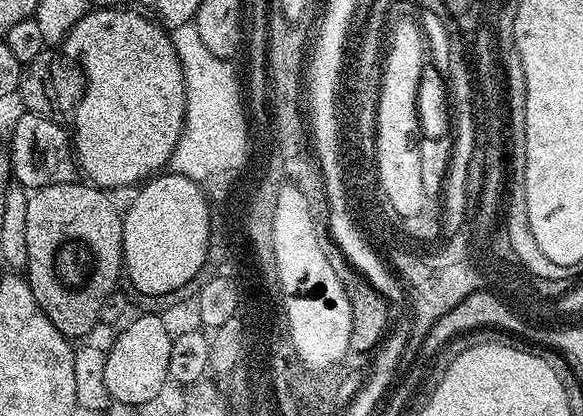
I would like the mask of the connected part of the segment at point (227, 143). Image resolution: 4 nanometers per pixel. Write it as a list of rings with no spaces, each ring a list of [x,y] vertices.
[[[194,21],[174,27],[170,35],[183,69],[187,111],[183,117],[183,134],[173,148],[169,166],[174,173],[186,178],[208,180],[215,175],[226,174],[226,167],[237,166],[243,161],[243,118],[235,88],[241,78],[235,74],[228,59],[213,56],[213,52],[205,48]]]

